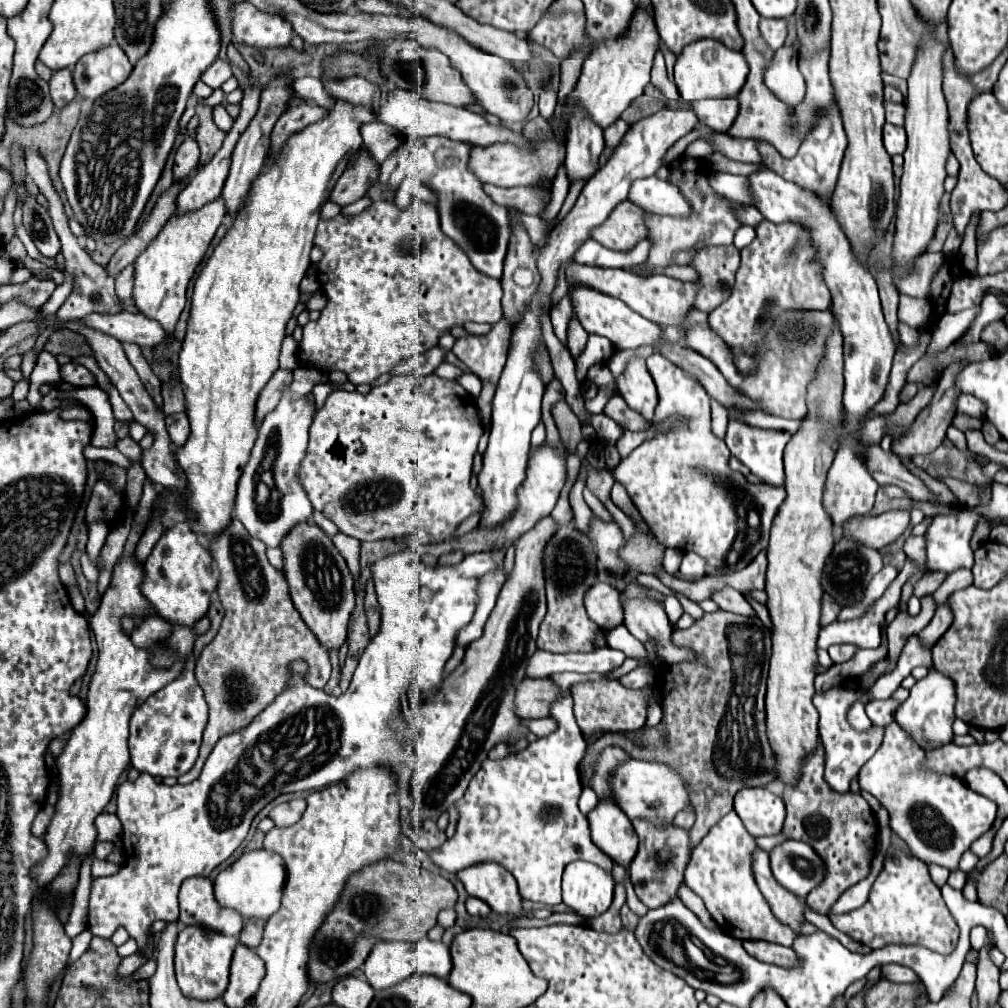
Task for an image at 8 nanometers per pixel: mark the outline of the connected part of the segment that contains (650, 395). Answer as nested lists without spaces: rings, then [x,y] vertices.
[[[644,358],[628,360],[624,372],[616,378],[616,390],[628,402],[630,408],[646,416],[646,420],[652,420],[658,394],[652,376],[646,370]]]

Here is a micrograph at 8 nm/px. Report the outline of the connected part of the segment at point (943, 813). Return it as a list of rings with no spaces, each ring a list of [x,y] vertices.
[[[896,722],[886,726],[884,742],[858,774],[860,788],[876,796],[890,812],[892,830],[908,844],[910,852],[926,864],[938,864],[950,872],[958,870],[960,856],[996,820],[992,800],[970,792],[960,778],[922,770],[924,752],[910,744],[910,738]]]

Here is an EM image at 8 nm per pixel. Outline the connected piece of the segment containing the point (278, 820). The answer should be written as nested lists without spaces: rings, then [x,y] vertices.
[[[296,798],[296,800],[274,806],[272,812],[270,812],[270,818],[274,820],[276,826],[292,826],[302,818],[304,810],[306,810],[306,800]]]

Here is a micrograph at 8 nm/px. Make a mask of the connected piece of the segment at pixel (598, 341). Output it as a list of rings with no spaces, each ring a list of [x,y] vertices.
[[[589,334],[586,347],[574,358],[578,382],[582,384],[586,380],[586,372],[590,366],[606,364],[612,354],[614,354],[614,346],[610,344],[610,340],[596,334]]]

